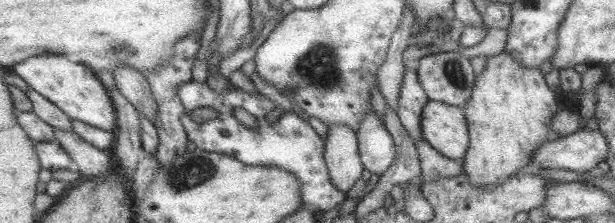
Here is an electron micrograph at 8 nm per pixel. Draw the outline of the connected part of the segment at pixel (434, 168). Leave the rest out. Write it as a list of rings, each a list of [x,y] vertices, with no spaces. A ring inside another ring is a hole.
[[[424,137],[417,144],[419,145],[421,160],[423,161],[424,185],[431,181],[438,181],[445,177],[458,177],[466,173],[465,160],[452,160],[450,157],[446,157]]]

